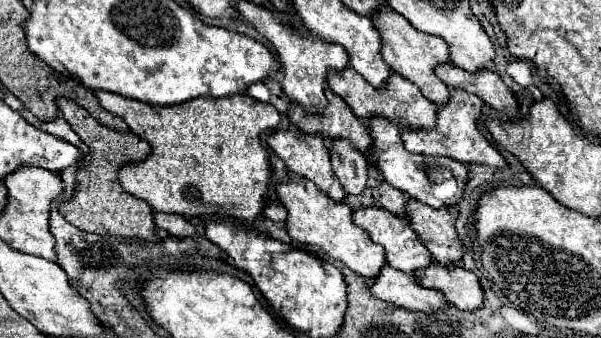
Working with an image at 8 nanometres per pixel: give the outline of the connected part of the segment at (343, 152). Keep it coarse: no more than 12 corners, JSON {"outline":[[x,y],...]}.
{"outline":[[345,139],[331,141],[333,171],[347,195],[367,183],[367,157]]}

